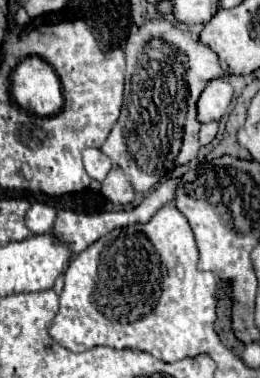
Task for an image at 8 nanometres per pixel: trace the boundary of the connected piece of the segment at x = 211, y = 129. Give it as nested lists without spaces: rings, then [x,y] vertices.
[[[213,121],[213,123],[205,123],[205,125],[201,125],[201,131],[199,131],[199,143],[201,145],[209,145],[213,139],[215,139],[215,135],[217,135],[217,123]]]

